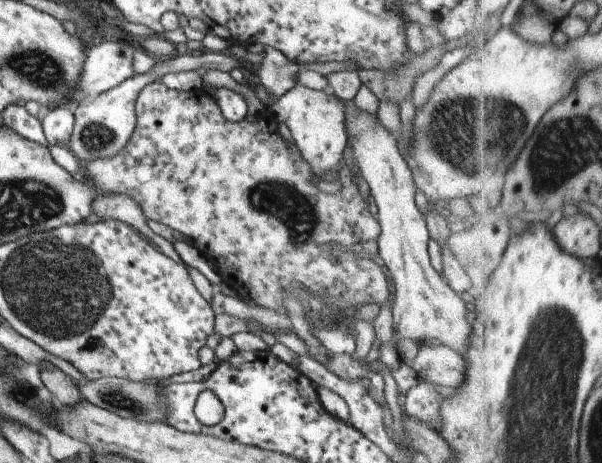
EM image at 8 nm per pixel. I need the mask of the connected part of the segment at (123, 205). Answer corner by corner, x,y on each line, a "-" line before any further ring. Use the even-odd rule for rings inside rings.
98,192
93,198
92,208
93,212
100,216
100,218
122,221
134,227
146,239
156,244
162,253
175,262
178,262
178,264
184,264
189,269
188,265
176,252
173,243
154,233
146,225
147,218
144,216
141,206
130,195
122,193
113,195

